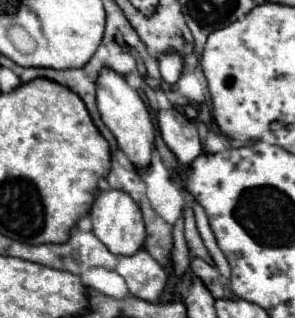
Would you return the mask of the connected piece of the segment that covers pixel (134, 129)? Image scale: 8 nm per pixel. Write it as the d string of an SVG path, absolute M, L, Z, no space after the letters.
M105 68L97 78L97 108L101 112L105 126L113 132L119 148L125 152L131 164L137 170L147 170L151 166L153 142L155 142L155 128L151 124L151 116L139 94L125 82L125 78L109 68Z

